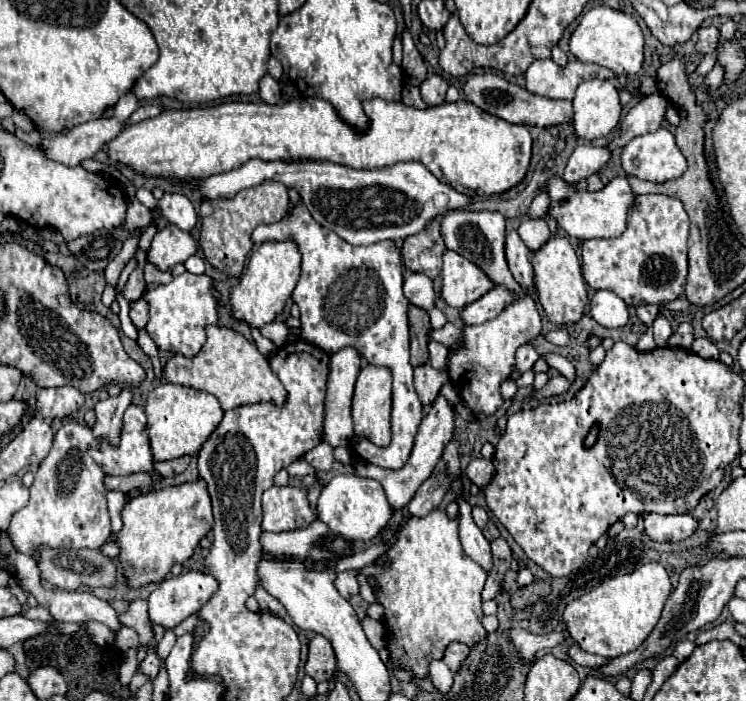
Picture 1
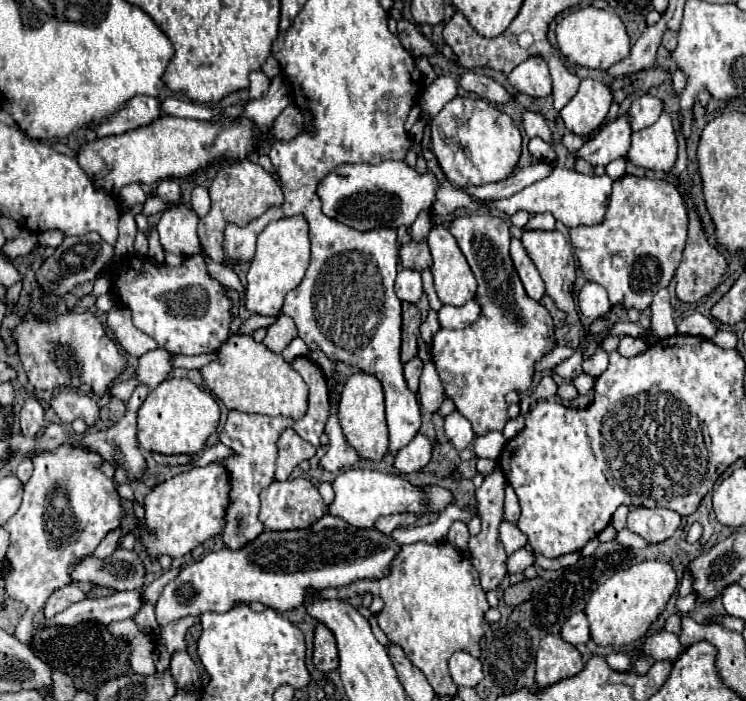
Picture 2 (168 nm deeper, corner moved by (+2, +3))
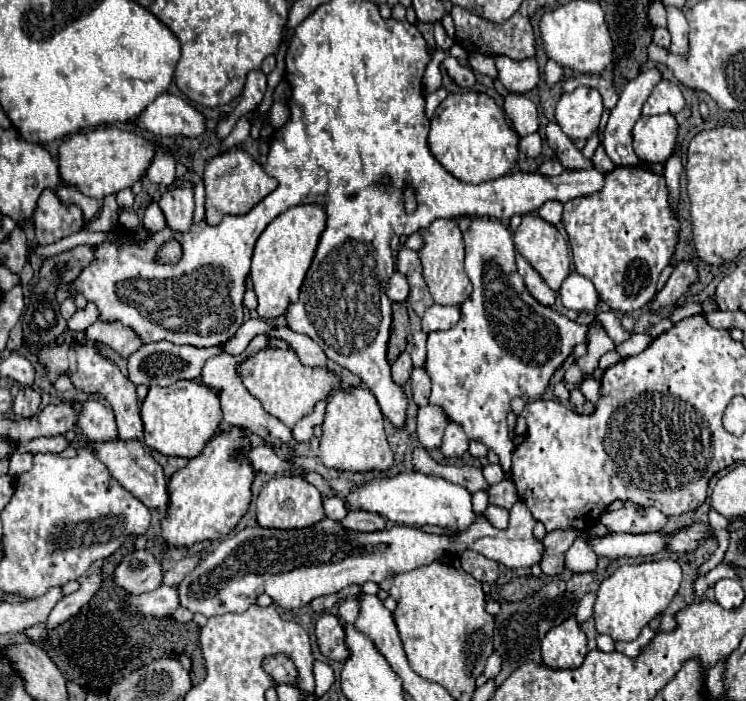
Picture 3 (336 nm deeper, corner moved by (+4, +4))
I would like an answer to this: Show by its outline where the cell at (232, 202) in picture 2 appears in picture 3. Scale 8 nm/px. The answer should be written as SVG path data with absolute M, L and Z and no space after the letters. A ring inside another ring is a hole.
M226 150L216 154L206 162L204 168L204 190L206 190L206 222L220 224L226 214L246 214L250 212L262 198L266 198L272 190L276 190L278 182L264 172L264 168L254 162L250 154L244 150Z

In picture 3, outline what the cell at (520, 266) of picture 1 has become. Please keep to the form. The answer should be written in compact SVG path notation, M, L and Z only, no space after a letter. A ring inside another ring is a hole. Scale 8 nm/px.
M518 254L516 256L516 264L518 264L518 274L524 278L524 284L528 288L528 292L544 306L552 306L556 300L556 292L542 280L542 276Z

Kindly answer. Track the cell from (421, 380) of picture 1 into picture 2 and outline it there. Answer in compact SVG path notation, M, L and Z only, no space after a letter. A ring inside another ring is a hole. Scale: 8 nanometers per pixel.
M414 357L412 361L408 361L408 363L404 365L404 377L406 377L408 389L410 389L412 393L418 393L420 375L422 375L422 359L420 359L420 357Z

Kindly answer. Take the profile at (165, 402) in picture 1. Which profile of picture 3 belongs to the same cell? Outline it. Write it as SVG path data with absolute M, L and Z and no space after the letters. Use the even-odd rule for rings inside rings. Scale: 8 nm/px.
M194 380L174 382L168 388L152 386L146 400L142 402L142 420L144 420L144 444L164 456L182 456L196 458L208 440L216 434L222 422L222 410L218 396L204 384Z

